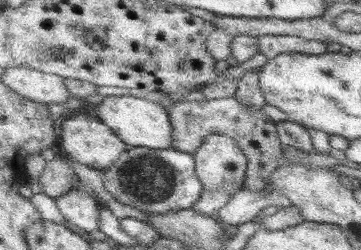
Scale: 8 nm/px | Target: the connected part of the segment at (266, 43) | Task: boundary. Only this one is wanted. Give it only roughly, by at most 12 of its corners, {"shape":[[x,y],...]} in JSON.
{"shape":[[297,35],[260,39],[269,60],[281,54],[323,55],[329,44]]}

